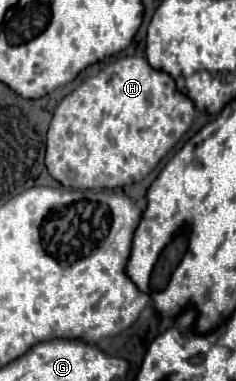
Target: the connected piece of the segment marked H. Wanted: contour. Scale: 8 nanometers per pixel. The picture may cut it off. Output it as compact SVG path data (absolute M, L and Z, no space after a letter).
M142 56L118 58L58 104L46 138L46 168L66 188L130 186L140 182L174 148L192 120L192 100L176 90L166 72L154 70Z

